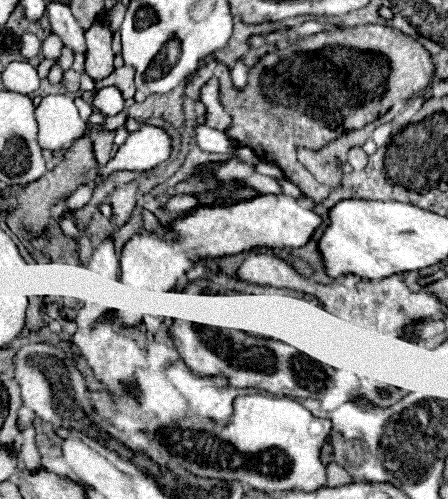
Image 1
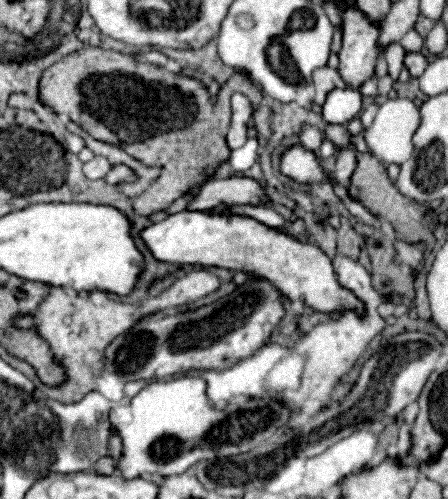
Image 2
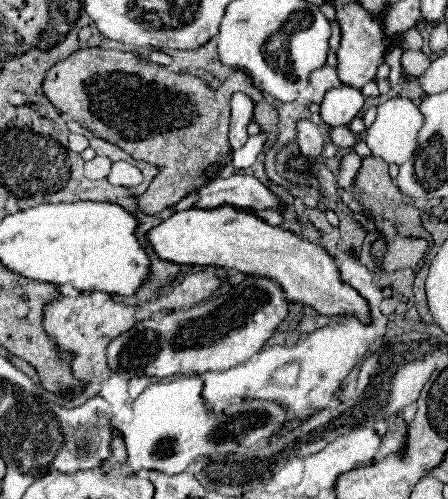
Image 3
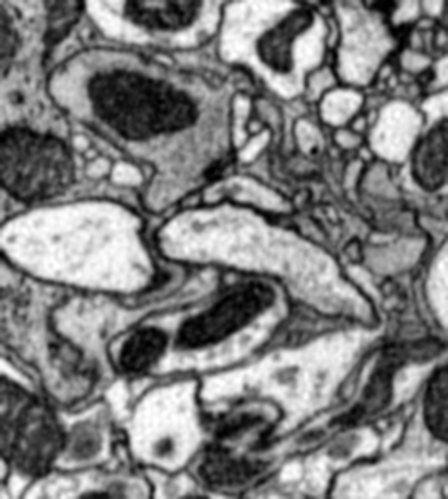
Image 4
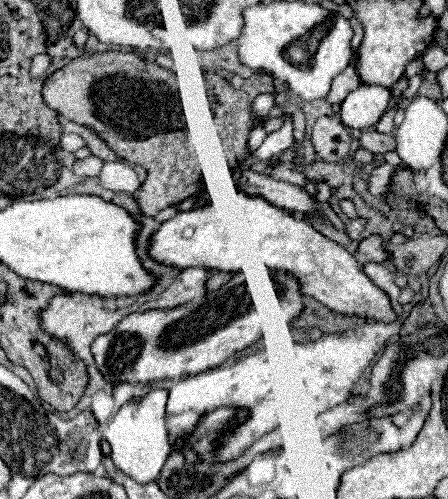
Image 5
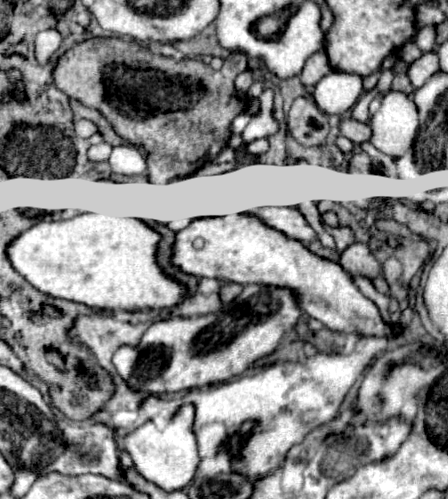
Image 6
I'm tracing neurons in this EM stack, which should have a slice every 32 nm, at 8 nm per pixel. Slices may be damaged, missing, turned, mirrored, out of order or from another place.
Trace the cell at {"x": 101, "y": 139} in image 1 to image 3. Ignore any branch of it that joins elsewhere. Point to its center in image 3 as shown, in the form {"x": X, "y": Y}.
{"x": 349, "y": 167}

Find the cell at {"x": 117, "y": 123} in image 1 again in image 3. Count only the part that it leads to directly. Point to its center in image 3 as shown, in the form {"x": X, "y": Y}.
{"x": 341, "y": 136}

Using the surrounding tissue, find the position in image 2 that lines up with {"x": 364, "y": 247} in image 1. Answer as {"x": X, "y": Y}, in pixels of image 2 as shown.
{"x": 81, "y": 257}

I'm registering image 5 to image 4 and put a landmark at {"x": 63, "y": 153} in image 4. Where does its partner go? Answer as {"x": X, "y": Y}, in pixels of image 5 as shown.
{"x": 49, "y": 151}

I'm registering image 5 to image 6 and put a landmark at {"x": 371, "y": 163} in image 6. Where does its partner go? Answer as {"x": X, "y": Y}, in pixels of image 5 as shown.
{"x": 398, "y": 176}

